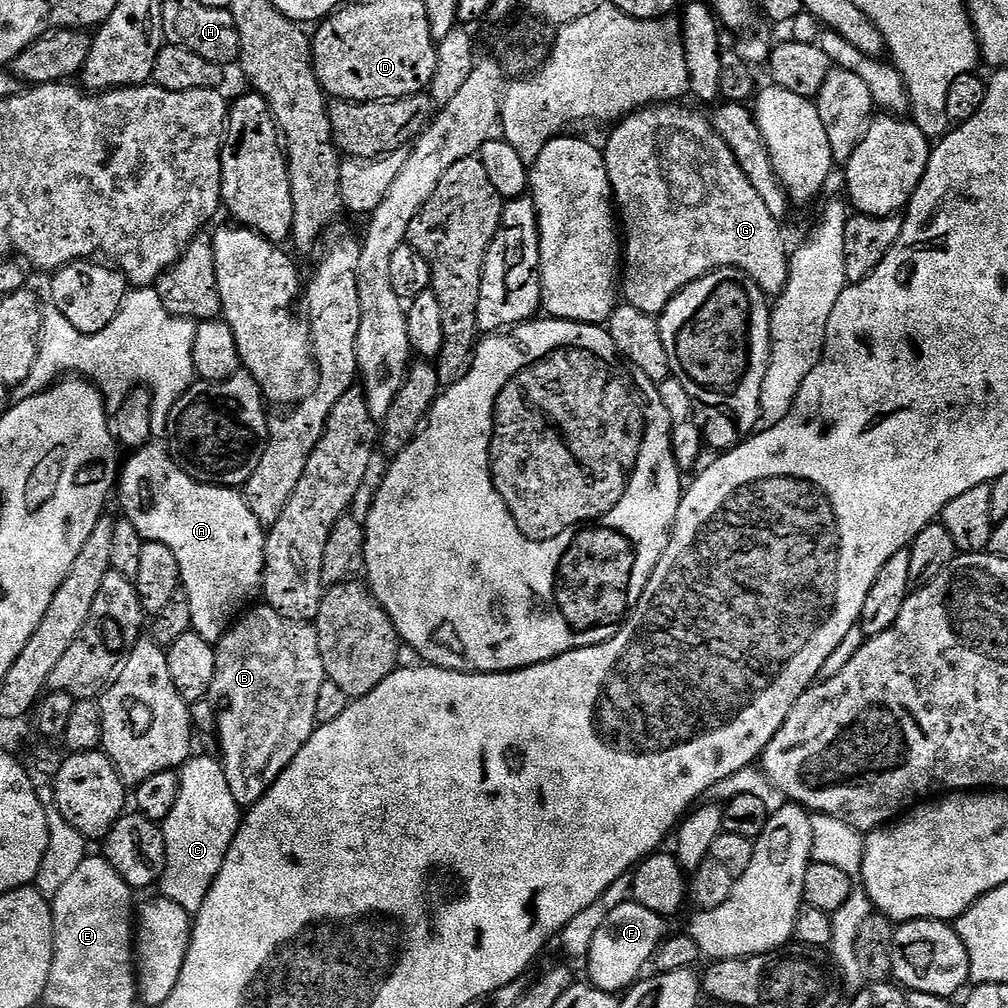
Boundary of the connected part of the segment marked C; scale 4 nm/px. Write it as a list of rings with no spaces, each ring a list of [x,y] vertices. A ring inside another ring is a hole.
[[[193,755],[179,769],[178,802],[174,802],[174,810],[170,810],[162,822],[166,866],[160,875],[158,888],[167,900],[178,902],[178,906],[190,914],[200,912],[242,819],[241,806],[234,802],[234,794],[230,794],[230,782],[226,782],[223,763],[212,756]]]

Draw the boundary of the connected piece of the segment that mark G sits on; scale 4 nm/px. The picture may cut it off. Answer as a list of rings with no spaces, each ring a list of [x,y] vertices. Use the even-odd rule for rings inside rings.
[[[665,102],[655,106],[642,108],[630,116],[624,117],[615,125],[616,128],[608,136],[608,145],[603,145],[604,161],[606,162],[606,174],[610,178],[612,187],[612,199],[618,209],[619,219],[622,221],[622,300],[623,303],[634,306],[634,310],[642,310],[642,314],[650,314],[659,317],[660,313],[666,310],[666,306],[680,291],[690,282],[702,278],[719,268],[740,268],[752,281],[764,291],[764,295],[775,298],[783,292],[788,281],[788,261],[790,259],[790,248],[784,245],[784,232],[781,221],[766,210],[766,202],[750,186],[750,178],[742,174],[742,166],[738,166],[736,155],[718,138],[718,134],[713,130],[709,119],[699,116],[696,112],[691,112],[688,108],[680,108],[679,103]]]

